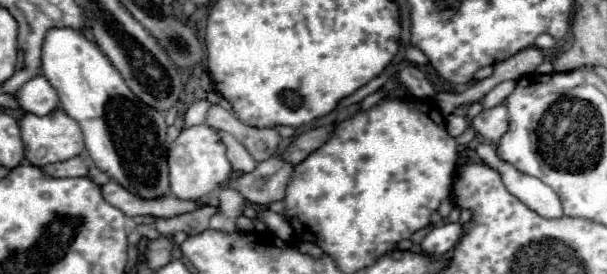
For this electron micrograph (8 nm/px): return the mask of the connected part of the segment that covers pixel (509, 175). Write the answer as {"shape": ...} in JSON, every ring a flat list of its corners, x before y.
{"shape":[[480,144,476,148,476,152,478,152,478,156,484,162,488,162,494,170,500,172,502,182,508,188,508,192,514,194,528,208,532,208,534,212,538,212,544,218,560,218,562,216,560,198,556,196,556,192,550,186,546,186,538,178,528,176,528,174,522,174,514,166,502,162,498,158,496,148,492,144]]}

